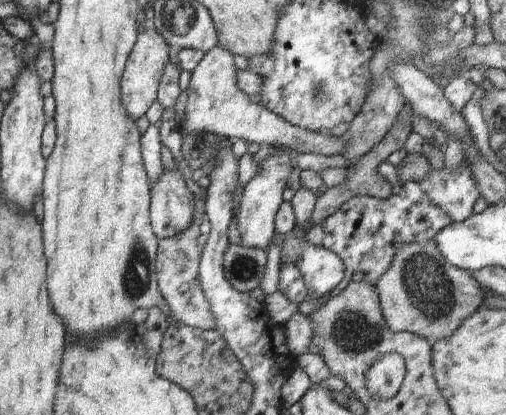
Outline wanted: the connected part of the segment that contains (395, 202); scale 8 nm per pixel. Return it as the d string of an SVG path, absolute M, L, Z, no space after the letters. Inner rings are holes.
M386 161L381 162L378 174L393 185L389 198L355 196L319 225L311 225L310 230L304 234L308 244L333 252L344 264L344 281L331 293L320 297L319 302L341 293L344 286L351 282L376 285L377 280L389 270L399 248L410 243L430 242L443 228L452 224L449 216L433 204L419 183L400 183L397 167Z

